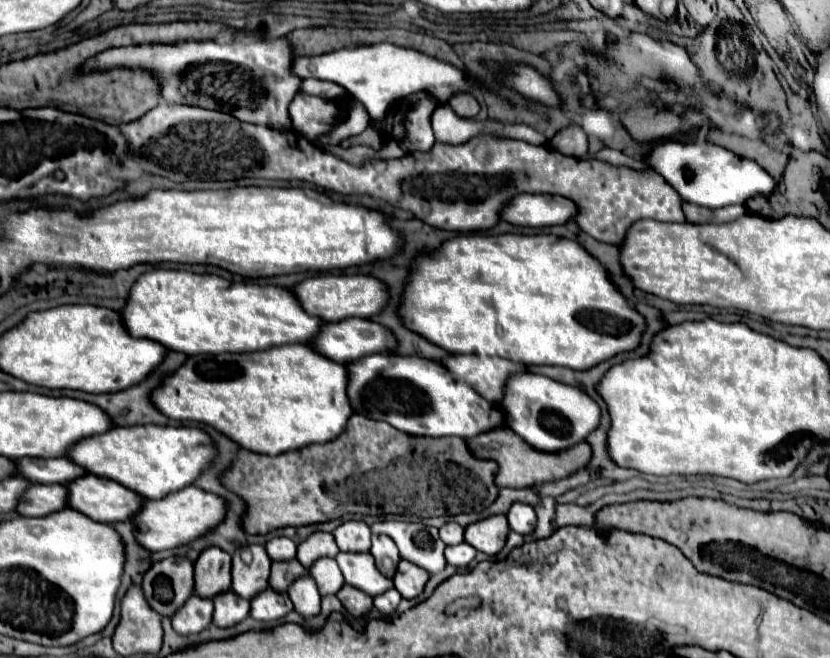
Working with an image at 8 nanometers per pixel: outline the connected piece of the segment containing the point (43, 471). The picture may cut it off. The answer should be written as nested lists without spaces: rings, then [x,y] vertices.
[[[66,457],[58,459],[14,459],[18,475],[24,479],[32,479],[32,483],[60,483],[68,485],[76,477],[84,475],[84,469],[68,463]]]

